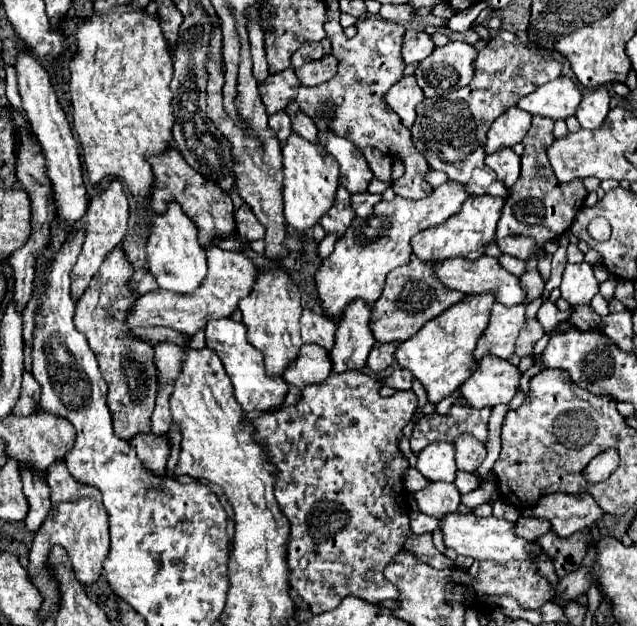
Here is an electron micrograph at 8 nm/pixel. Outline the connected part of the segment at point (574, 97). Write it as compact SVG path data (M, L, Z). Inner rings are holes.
M559 76L557 80L551 80L539 86L535 92L521 98L517 106L529 114L541 114L553 120L565 120L575 114L579 102L581 102L579 86L575 86L571 78Z

